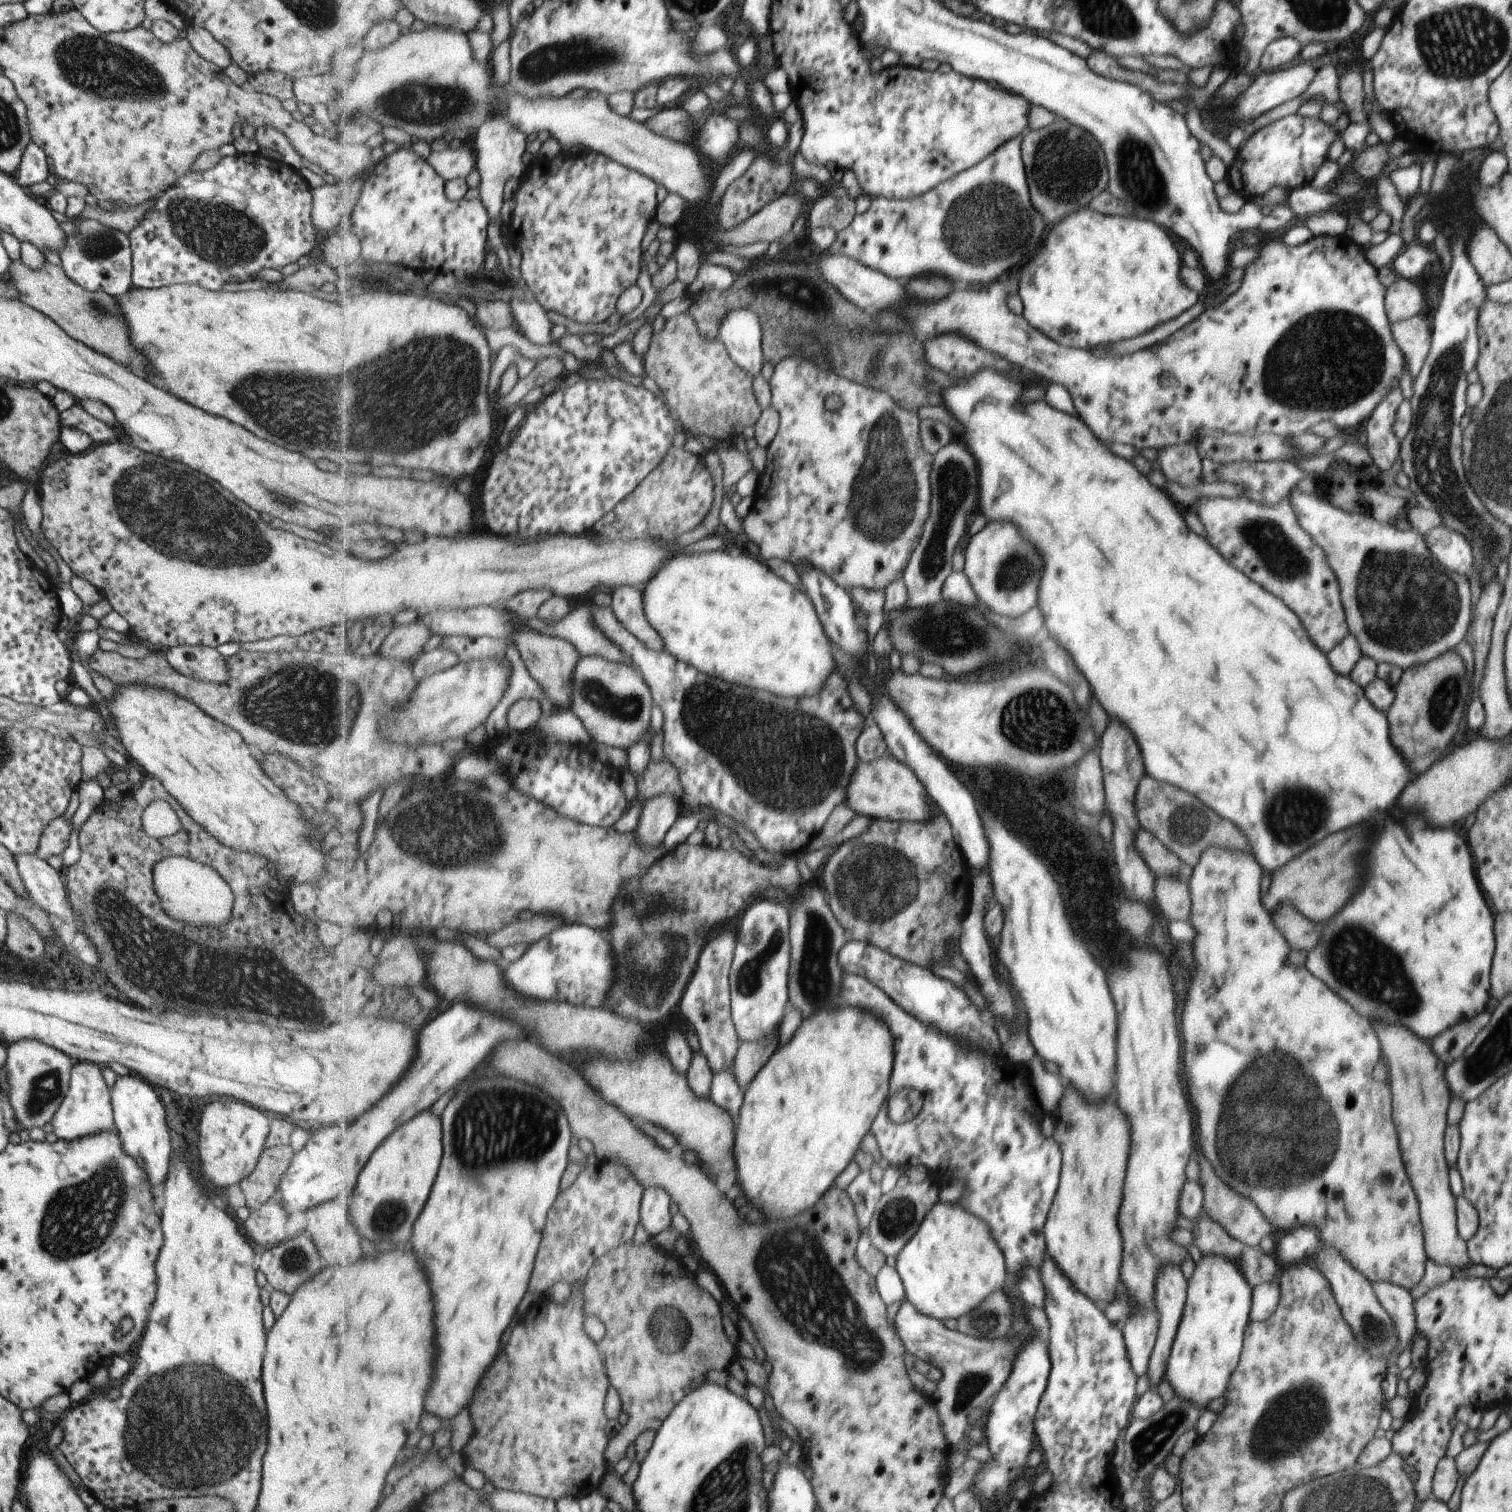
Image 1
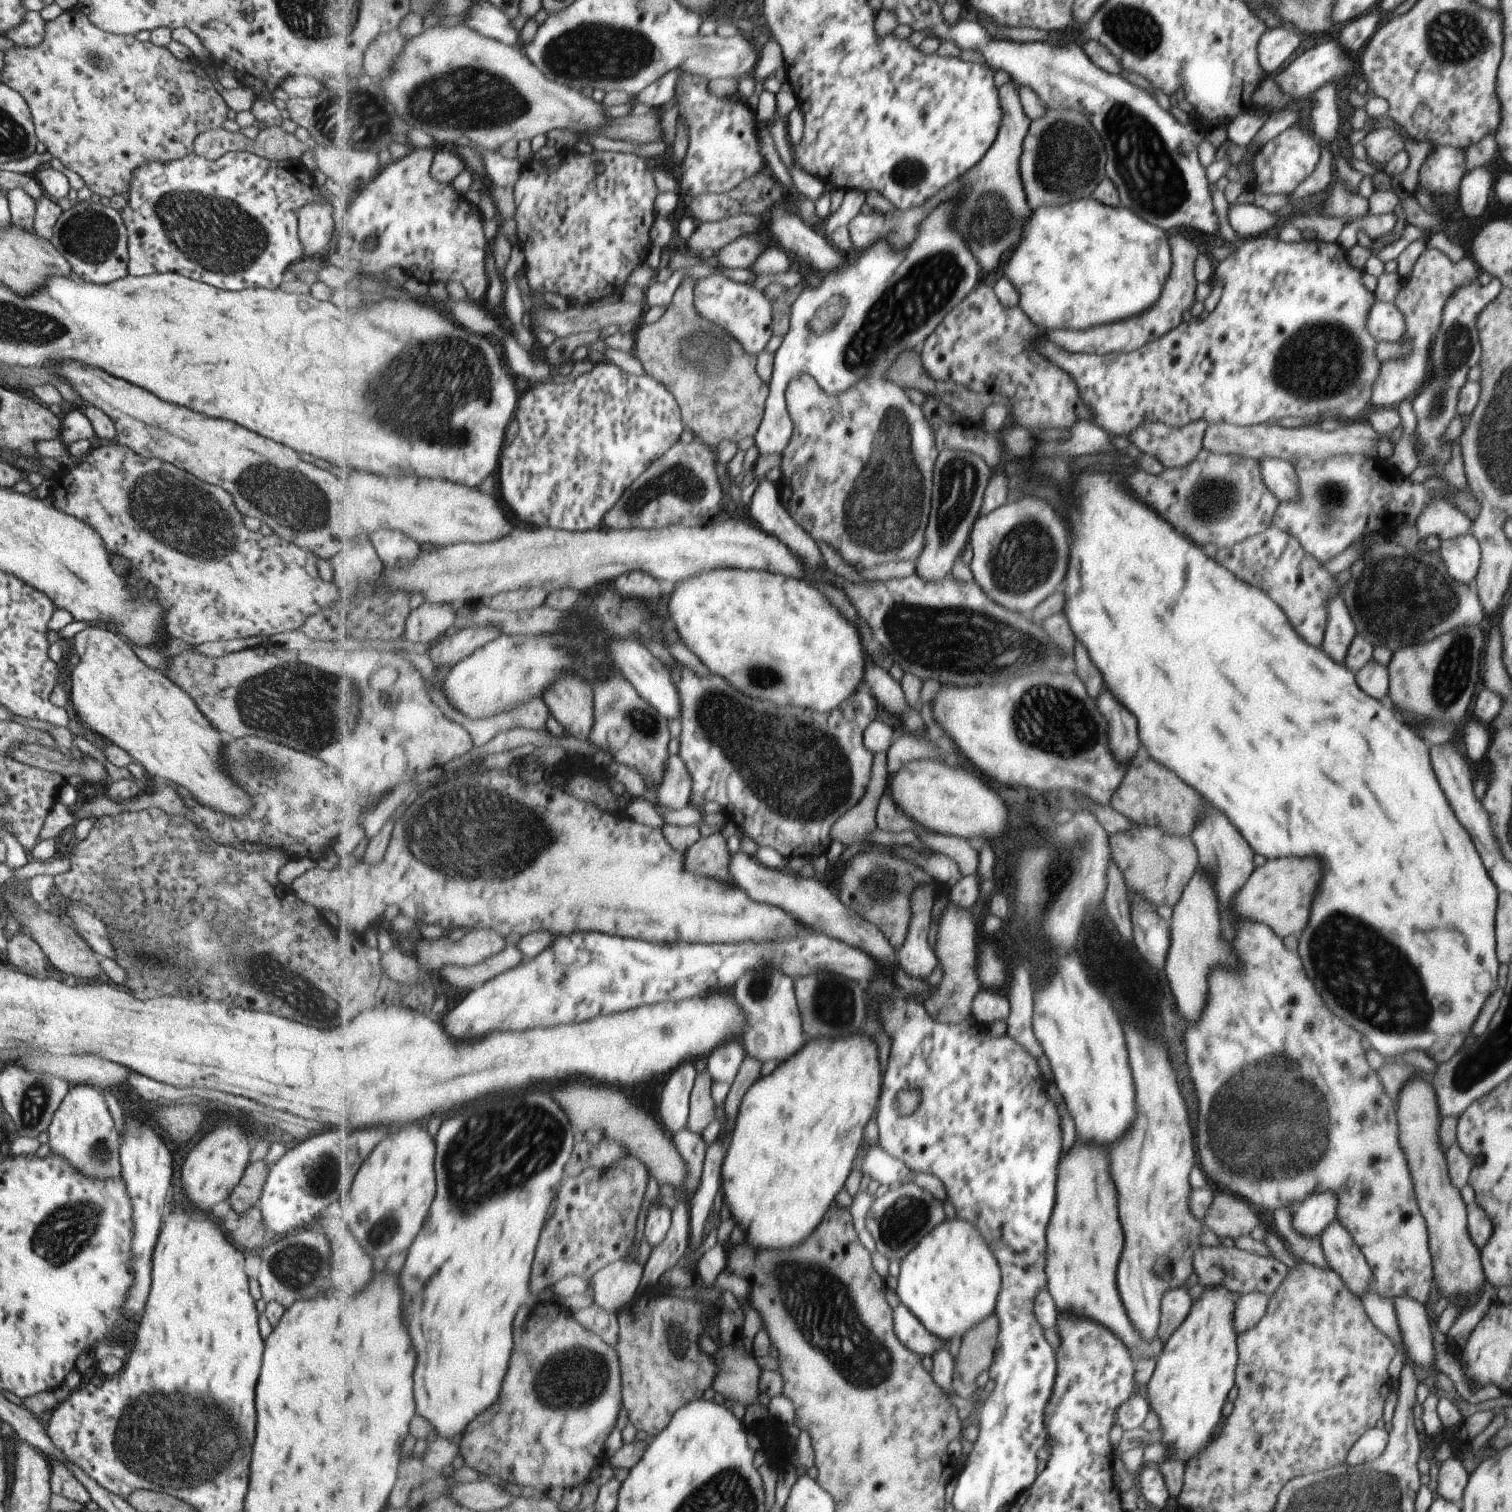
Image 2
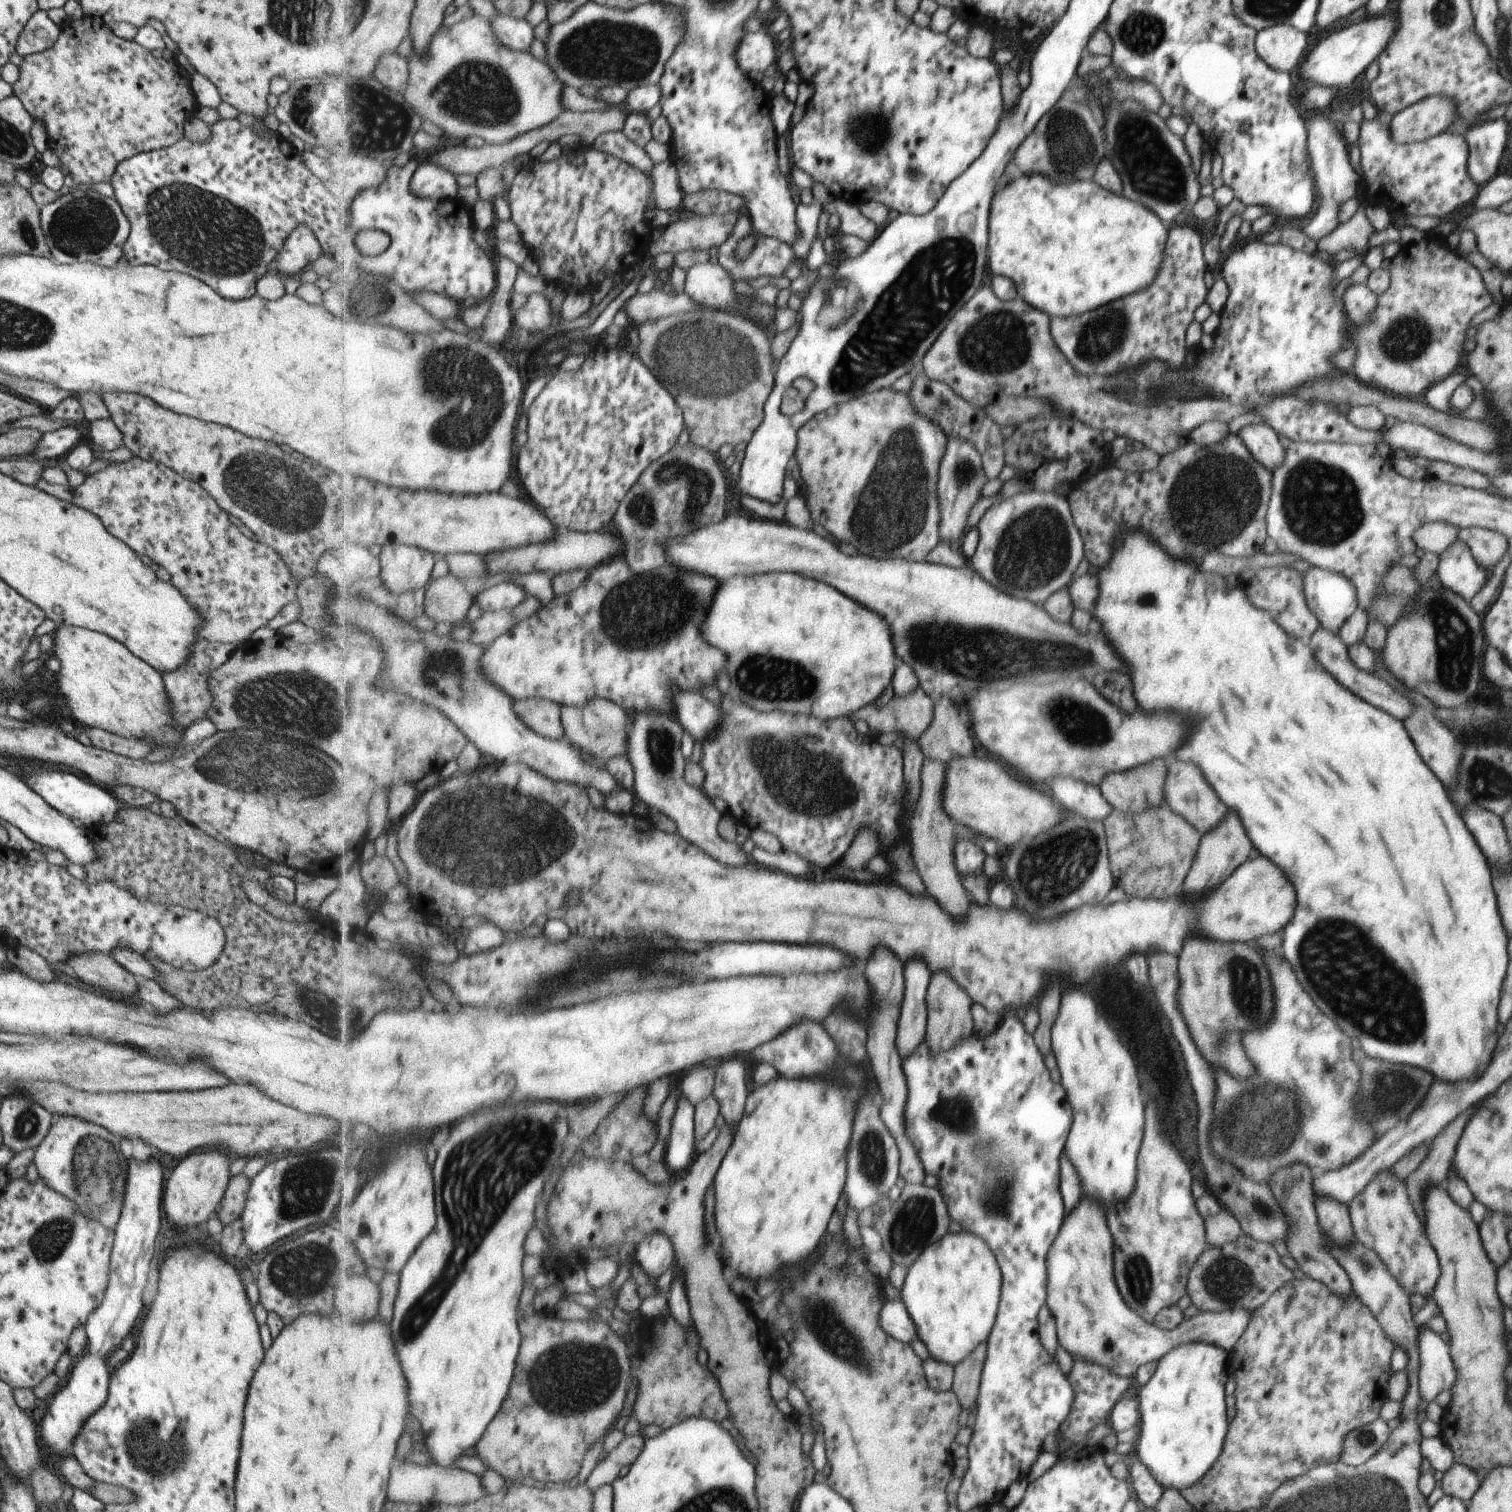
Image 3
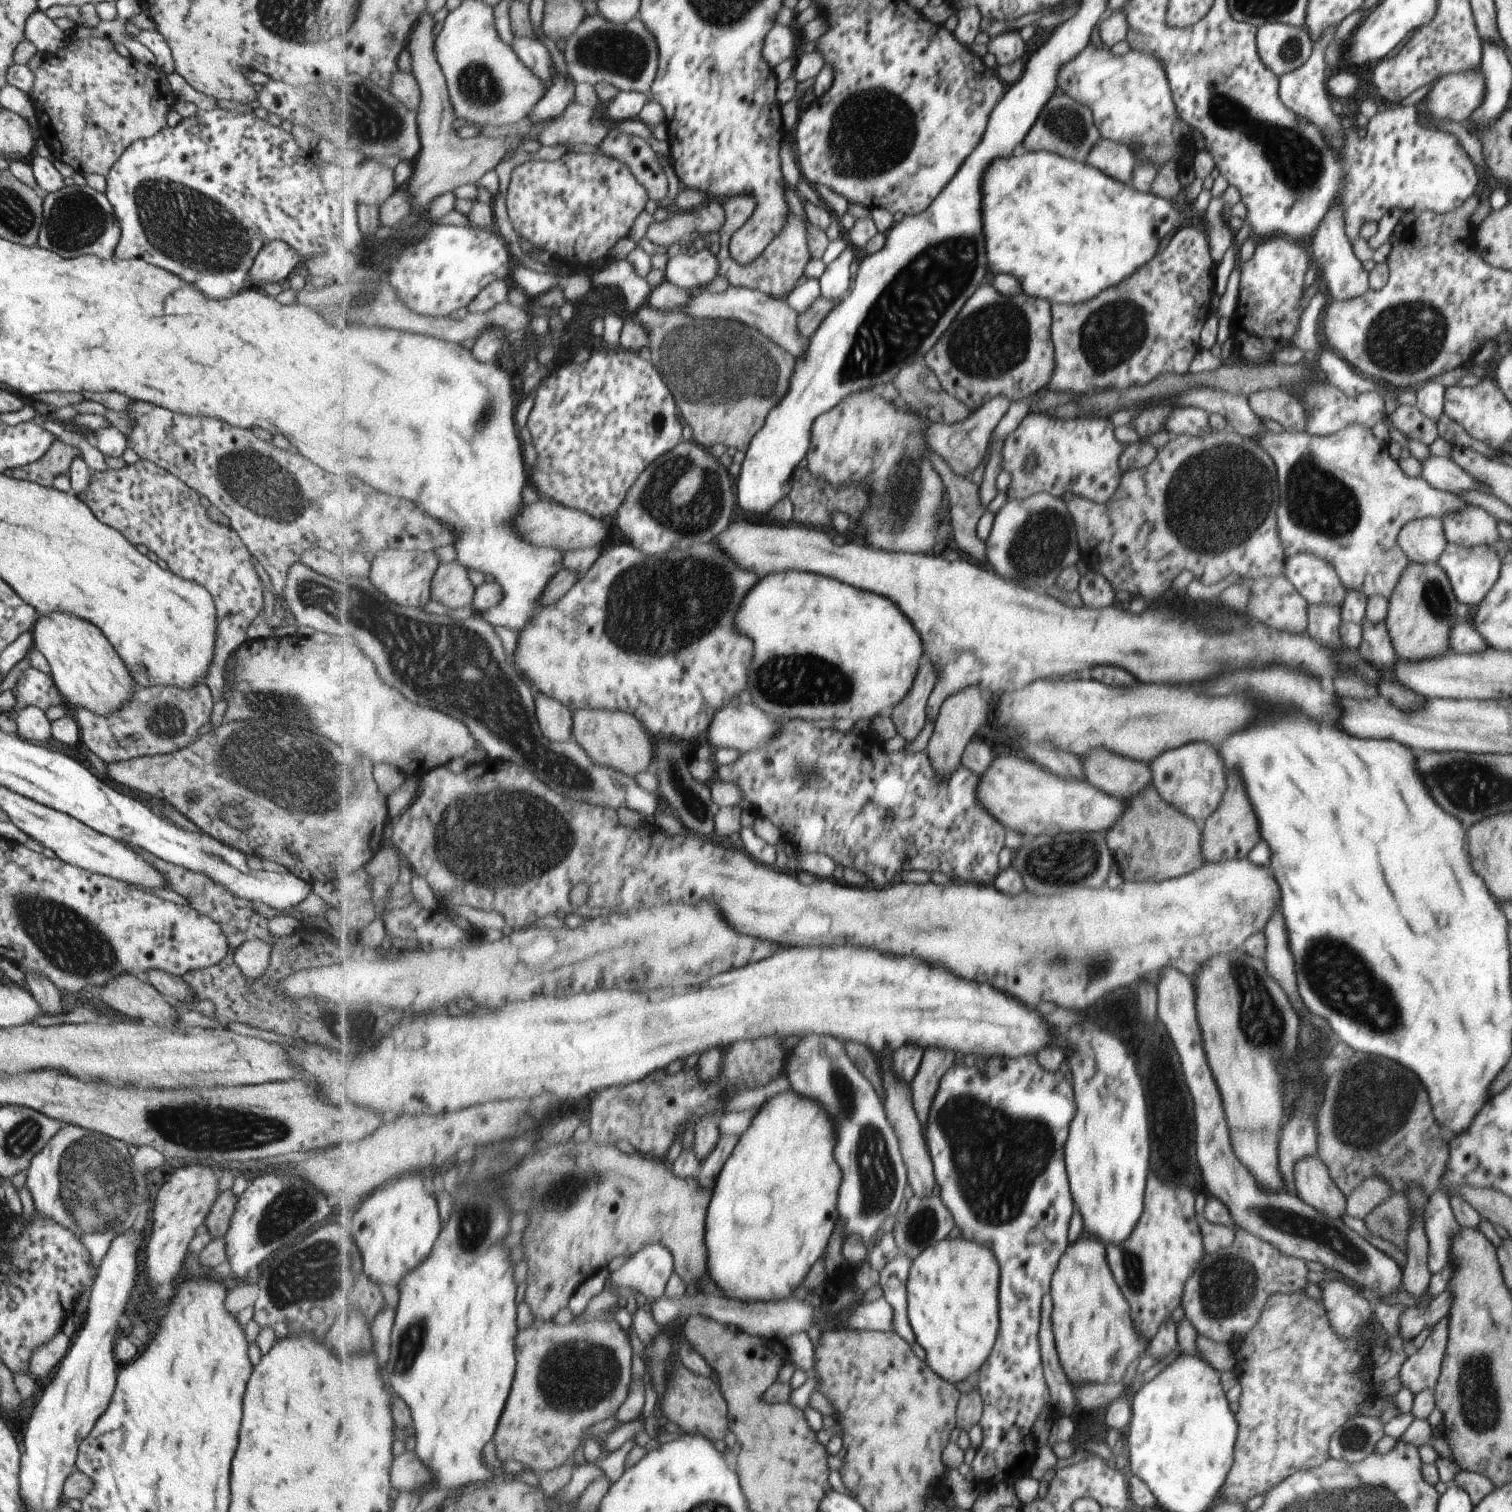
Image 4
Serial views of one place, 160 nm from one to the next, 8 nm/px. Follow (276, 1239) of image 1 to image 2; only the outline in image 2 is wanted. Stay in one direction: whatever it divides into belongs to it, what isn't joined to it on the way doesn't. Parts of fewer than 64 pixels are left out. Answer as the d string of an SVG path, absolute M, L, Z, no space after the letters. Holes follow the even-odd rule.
M258 1204L250 1208L246 1213L243 1213L238 1218L238 1226L236 1230L232 1231L232 1236L236 1240L238 1246L242 1248L248 1248L248 1250L254 1250L258 1246L262 1246L264 1242L276 1239L272 1236L264 1224L262 1224L262 1218L260 1218L260 1208Z

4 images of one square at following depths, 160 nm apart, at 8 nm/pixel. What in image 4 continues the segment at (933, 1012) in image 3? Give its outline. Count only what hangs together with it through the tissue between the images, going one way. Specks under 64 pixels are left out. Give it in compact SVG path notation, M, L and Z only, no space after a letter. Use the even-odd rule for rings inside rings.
M928 1048L924 1064L918 1072L914 1086L914 1096L916 1096L916 1110L921 1116L925 1126L925 1136L927 1136L927 1126L929 1116L933 1107L941 1080L946 1076L946 1072L956 1064L956 1052L954 1050L942 1050L942 1048Z

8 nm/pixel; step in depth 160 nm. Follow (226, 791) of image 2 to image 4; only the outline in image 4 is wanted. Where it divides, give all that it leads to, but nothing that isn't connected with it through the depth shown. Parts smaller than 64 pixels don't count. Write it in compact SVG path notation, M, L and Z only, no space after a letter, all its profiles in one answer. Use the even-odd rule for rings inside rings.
M50 613L40 616L31 631L33 647L45 656L53 683L70 706L107 717L136 694L138 686L126 663L98 627L68 613Z

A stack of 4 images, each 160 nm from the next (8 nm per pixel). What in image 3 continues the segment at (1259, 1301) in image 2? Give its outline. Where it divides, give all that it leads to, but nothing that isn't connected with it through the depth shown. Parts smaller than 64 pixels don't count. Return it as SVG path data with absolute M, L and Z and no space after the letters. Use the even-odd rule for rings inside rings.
M1084 1196L1068 1214L1068 1224L1064 1224L1064 1232L1060 1232L1060 1240L1056 1240L1056 1248L1052 1248L1052 1256L1047 1256L1047 1271L1052 1272L1052 1284L1047 1284L1047 1307L1051 1309L1052 1316L1058 1323L1059 1343L1073 1356L1074 1359L1088 1359L1092 1362L1112 1369L1112 1372L1120 1376L1134 1378L1140 1367L1152 1361L1162 1359L1167 1352L1184 1343L1203 1342L1215 1344L1225 1351L1231 1351L1239 1342L1242 1333L1246 1330L1251 1319L1251 1310L1242 1307L1229 1308L1220 1312L1200 1311L1172 1330L1156 1328L1153 1322L1144 1320L1128 1305L1114 1280L1114 1238L1108 1230L1104 1208Z

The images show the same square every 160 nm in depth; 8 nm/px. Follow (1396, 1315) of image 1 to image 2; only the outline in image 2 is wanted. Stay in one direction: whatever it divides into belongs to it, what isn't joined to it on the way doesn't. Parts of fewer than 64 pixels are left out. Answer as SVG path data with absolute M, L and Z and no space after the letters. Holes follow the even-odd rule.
M1406 1296L1394 1297L1394 1308L1399 1312L1400 1334L1402 1338L1402 1348L1408 1352L1416 1366L1424 1366L1432 1370L1432 1376L1424 1378L1424 1384L1429 1389L1430 1394L1438 1397L1438 1390L1434 1386L1434 1374L1442 1374L1436 1368L1436 1352L1433 1345L1433 1335L1431 1332L1430 1320L1425 1310L1418 1300Z

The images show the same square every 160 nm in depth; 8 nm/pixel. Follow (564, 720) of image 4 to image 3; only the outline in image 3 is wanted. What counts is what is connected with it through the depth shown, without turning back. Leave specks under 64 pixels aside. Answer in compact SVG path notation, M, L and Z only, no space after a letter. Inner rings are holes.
M524 699L518 703L519 715L537 733L551 739L566 738L563 705L552 699Z

